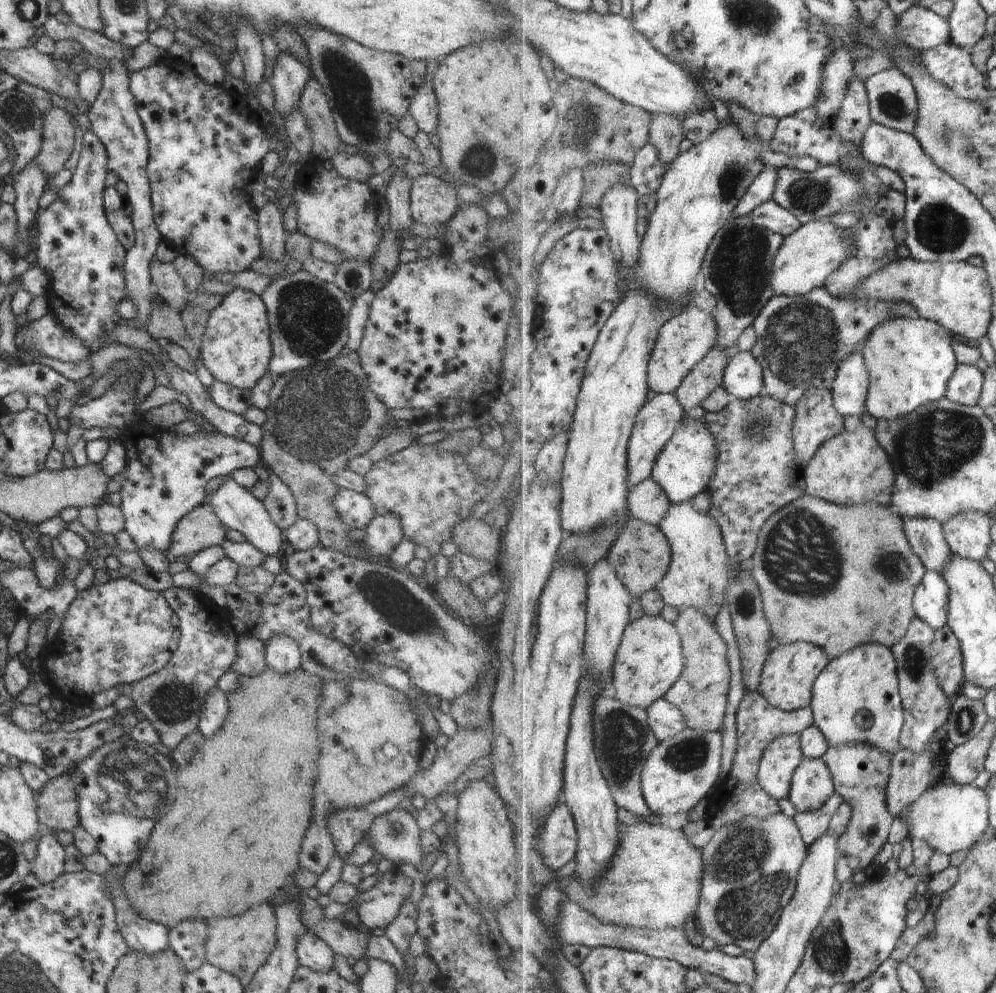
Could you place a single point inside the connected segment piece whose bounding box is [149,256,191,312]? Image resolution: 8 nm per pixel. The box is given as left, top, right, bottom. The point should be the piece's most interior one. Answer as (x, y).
(168, 284)

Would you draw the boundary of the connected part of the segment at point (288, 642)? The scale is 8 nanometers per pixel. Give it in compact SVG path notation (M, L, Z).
M287 634L272 635L264 645L268 666L279 673L291 673L301 666L301 650L298 642Z

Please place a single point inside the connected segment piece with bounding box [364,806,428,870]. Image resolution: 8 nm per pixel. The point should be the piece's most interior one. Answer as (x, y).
(395, 835)

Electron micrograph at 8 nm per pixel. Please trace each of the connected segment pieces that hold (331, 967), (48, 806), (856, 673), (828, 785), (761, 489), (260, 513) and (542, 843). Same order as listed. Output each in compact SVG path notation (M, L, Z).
M312 932L299 937L296 956L300 965L317 973L335 971L335 952Z
M60 775L50 779L44 790L41 790L40 794L35 794L39 821L52 832L56 830L73 831L80 826L79 802L77 798L77 784L70 775Z
M865 644L848 654L832 659L815 682L812 707L815 712L815 724L824 731L831 746L870 743L893 754L900 751L901 734L905 725L905 708L895 652L885 644Z
M805 757L791 788L790 799L797 812L820 810L836 792L835 777L828 763L823 758Z
M759 394L752 400L736 398L726 410L713 413L707 412L704 420L719 440L719 463L708 492L713 498L710 514L719 521L723 528L727 549L731 560L742 566L751 563L759 543L760 533L764 525L781 508L804 496L806 480L805 465L801 464L795 445L795 422L797 408L770 395Z
M234 479L226 480L220 489L212 494L209 502L220 519L220 522L229 529L241 532L246 536L246 540L254 545L260 552L271 557L280 550L283 536L279 526L272 522L267 508L264 508L262 501L254 497L252 493L243 486L240 486Z
M562 803L547 818L541 835L534 840L546 868L552 873L562 870L579 854L579 829L571 808Z

